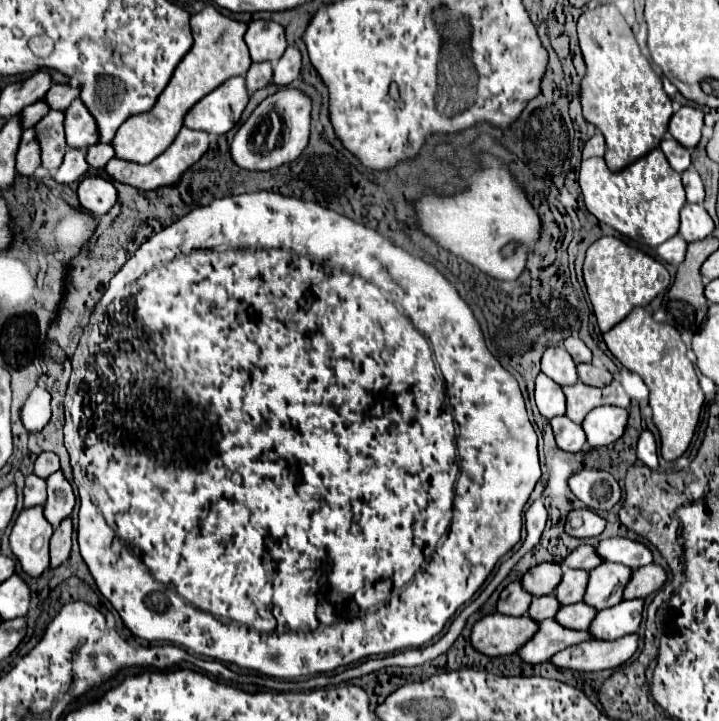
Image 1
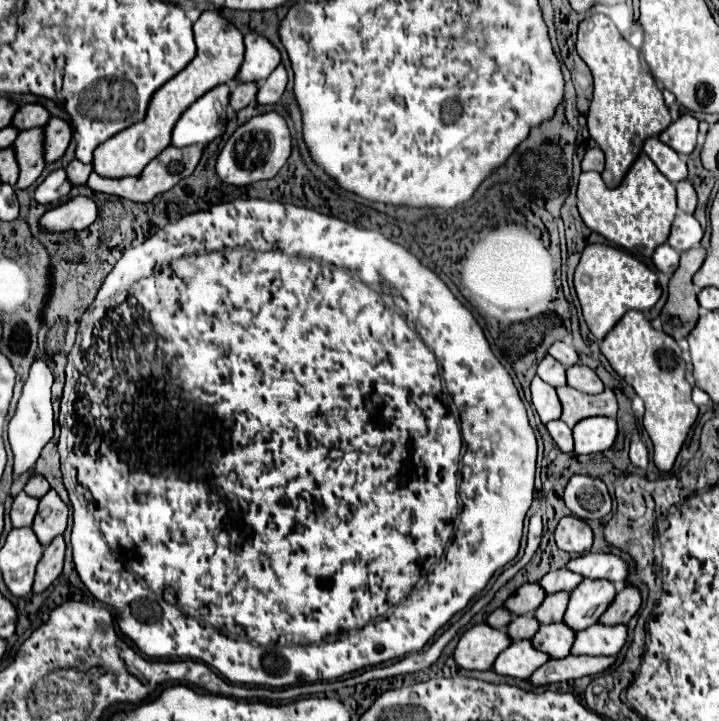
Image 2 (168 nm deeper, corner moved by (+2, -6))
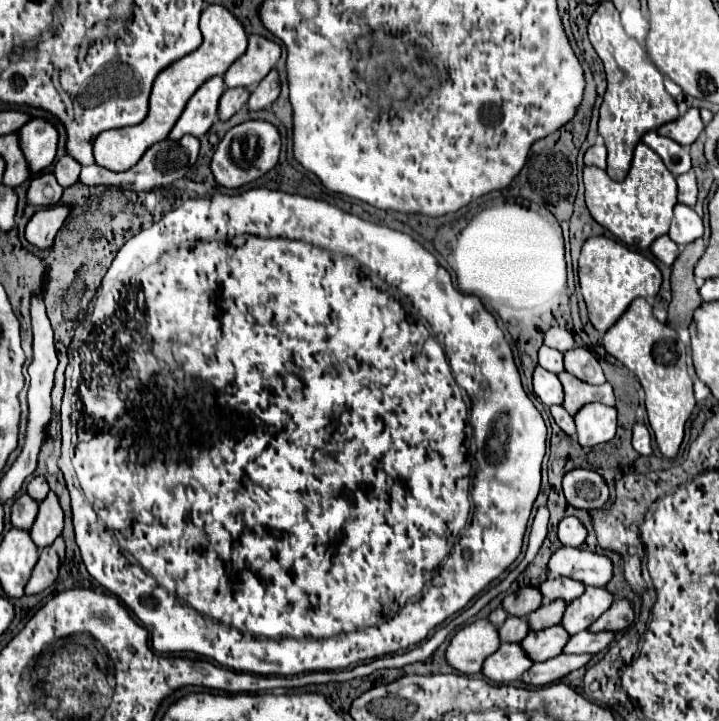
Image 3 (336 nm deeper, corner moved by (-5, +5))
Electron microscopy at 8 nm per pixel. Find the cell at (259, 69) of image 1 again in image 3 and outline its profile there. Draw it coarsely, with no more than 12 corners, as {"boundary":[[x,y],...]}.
{"boundary":[[226,89],[218,103],[220,121],[240,111],[250,91]]}

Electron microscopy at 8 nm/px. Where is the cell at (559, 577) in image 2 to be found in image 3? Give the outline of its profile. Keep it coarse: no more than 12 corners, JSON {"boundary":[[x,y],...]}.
{"boundary":[[546,579],[538,589],[542,603],[572,603],[584,593],[580,581]]}

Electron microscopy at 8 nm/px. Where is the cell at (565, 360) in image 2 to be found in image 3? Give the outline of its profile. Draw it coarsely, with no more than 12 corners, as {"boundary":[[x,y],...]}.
{"boundary":[[552,327],[544,335],[544,345],[564,353],[574,347],[566,329]]}

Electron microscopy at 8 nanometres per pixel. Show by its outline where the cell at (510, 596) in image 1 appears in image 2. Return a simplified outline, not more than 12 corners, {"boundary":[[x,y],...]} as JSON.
{"boundary":[[505,606],[497,608],[487,624],[497,630],[507,630],[511,612]]}

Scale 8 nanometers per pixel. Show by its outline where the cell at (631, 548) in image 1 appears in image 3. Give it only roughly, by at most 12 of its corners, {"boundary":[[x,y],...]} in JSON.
{"boundary":[[560,547],[548,577],[604,587],[612,563],[588,549]]}

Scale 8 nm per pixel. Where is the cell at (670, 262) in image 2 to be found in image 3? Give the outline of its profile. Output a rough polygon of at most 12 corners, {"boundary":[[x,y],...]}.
{"boundary":[[668,235],[658,237],[650,247],[664,265],[672,265],[680,253]]}

